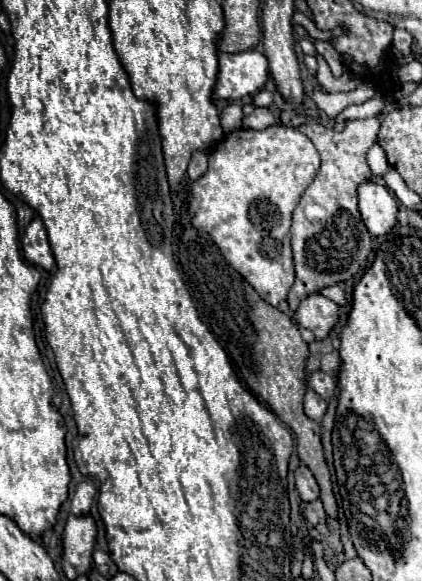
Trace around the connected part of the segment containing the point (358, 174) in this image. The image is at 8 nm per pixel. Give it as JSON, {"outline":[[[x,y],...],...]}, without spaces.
{"outline":[[[385,112],[367,120],[351,120],[341,132],[329,130],[323,124],[299,126],[299,130],[315,144],[321,156],[321,168],[293,212],[291,244],[295,258],[295,284],[287,296],[291,312],[297,310],[301,298],[319,294],[325,286],[347,282],[353,276],[363,274],[367,268],[373,242],[357,208],[357,186],[371,178],[365,154],[377,142],[377,130],[383,116]]]}

